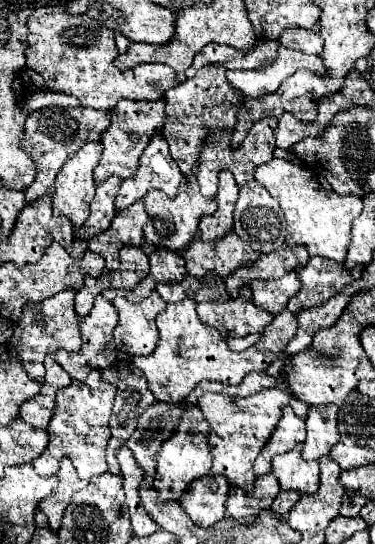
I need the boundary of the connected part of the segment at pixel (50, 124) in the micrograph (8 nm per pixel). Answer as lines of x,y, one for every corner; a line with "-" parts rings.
47,107
41,111
35,111
27,117
23,127
23,137
19,137
19,145
23,151
31,155
31,159
37,163
37,175
31,187
25,191
27,203
35,201
37,197
51,195
53,193
53,181
59,173
63,161
75,151
79,151
79,145
85,141
99,139
103,129
107,129
107,113
87,109
87,107
75,107
75,109
61,109
61,107

